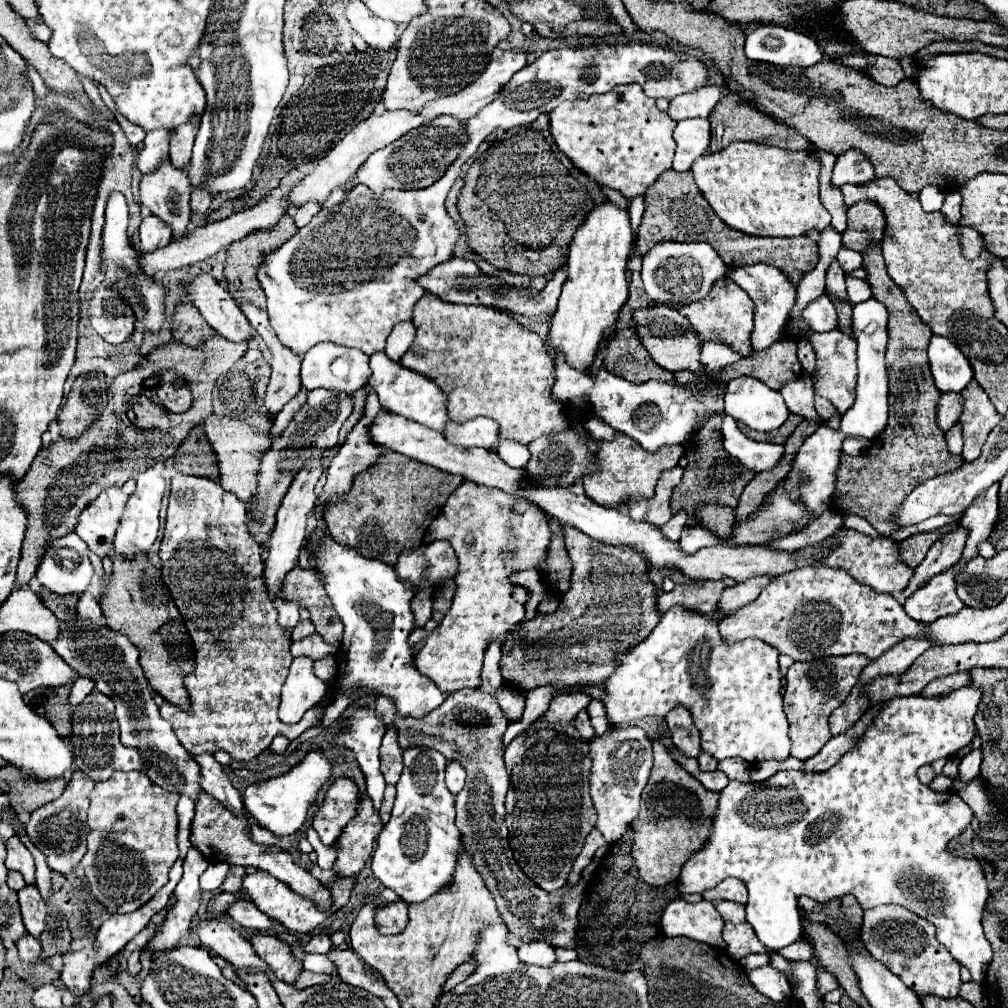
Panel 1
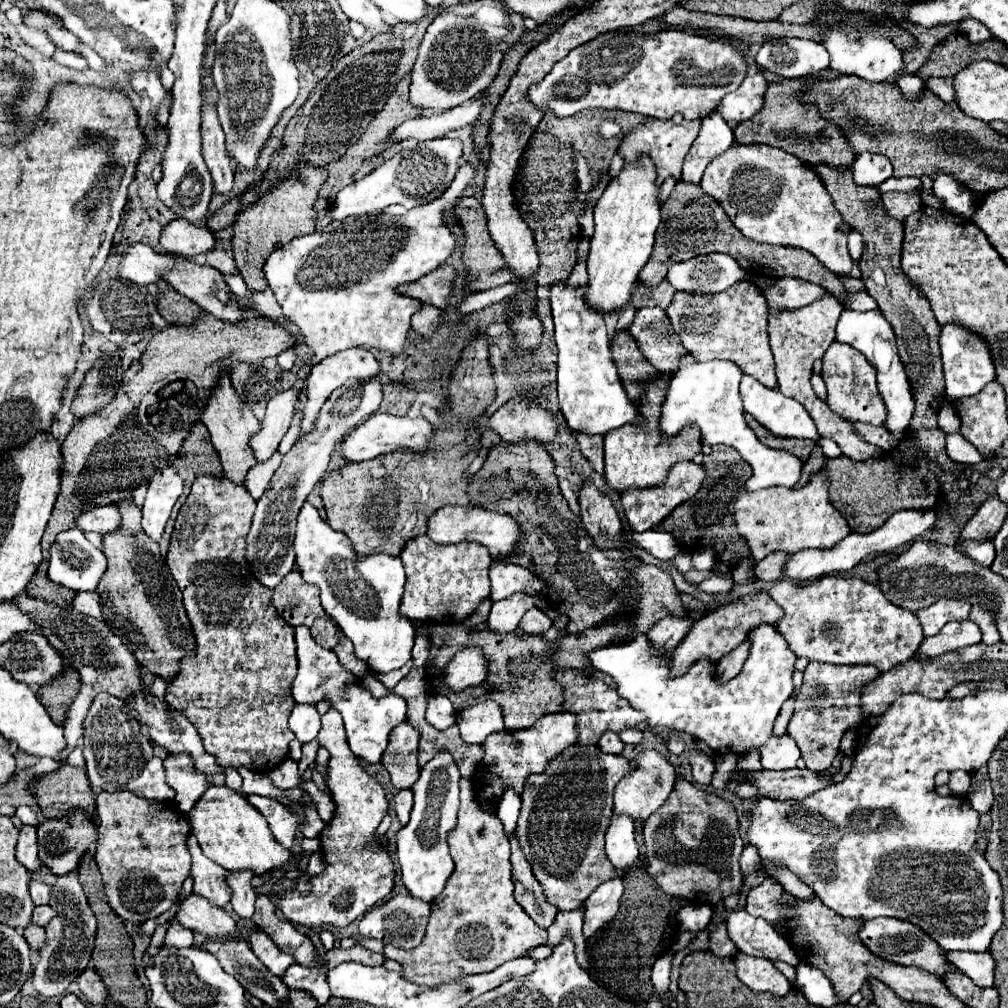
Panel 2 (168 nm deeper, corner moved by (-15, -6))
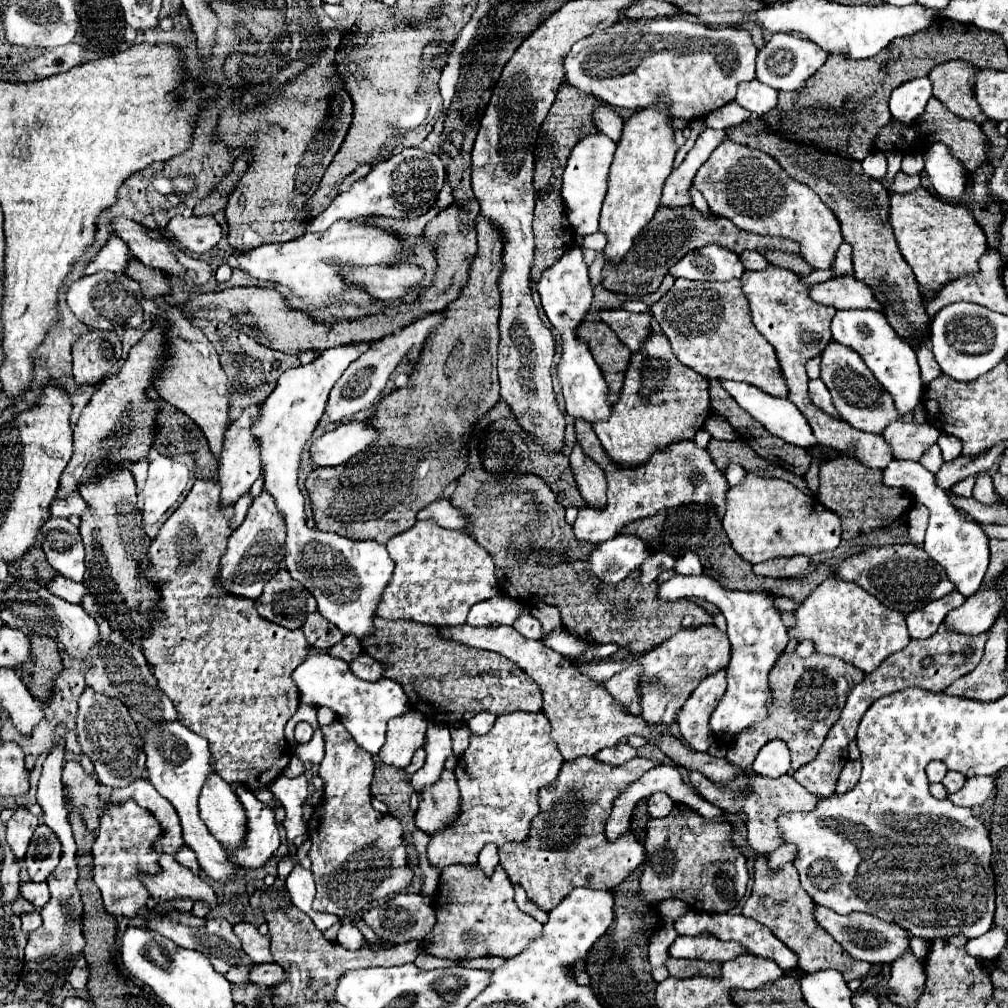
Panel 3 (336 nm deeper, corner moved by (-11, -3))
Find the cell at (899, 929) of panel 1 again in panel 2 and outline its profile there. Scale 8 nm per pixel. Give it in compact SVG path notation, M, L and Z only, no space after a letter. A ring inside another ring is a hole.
M875 918L875 920L867 920L859 928L857 936L859 936L859 940L875 956L881 956L887 962L903 964L903 966L917 966L917 968L929 970L929 972L933 972L933 974L937 974L941 978L943 978L943 972L947 972L947 968L951 968L951 964L943 956L943 950L939 948L939 944L935 944L931 940L931 936L927 936L923 930L919 930L917 926L913 926L911 922L895 920L895 918Z

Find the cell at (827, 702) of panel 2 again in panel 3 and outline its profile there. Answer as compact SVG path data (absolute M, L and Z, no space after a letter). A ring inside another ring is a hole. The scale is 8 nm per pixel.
M817 653L809 655L807 659L799 659L797 655L779 657L775 667L771 669L773 701L769 703L771 705L769 715L765 721L755 723L749 729L743 729L743 733L739 733L735 737L733 747L727 751L727 761L747 769L747 767L751 767L759 749L767 741L783 739L783 741L787 741L787 745L791 749L791 767L793 769L799 769L801 765L811 763L817 757L829 729L839 719L849 691L863 677L865 677L865 673L861 669L857 669L851 663L845 663L839 657L817 655Z

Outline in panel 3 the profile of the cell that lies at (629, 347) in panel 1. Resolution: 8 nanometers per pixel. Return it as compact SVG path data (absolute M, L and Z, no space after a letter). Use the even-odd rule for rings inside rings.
M603 321L581 323L579 337L589 343L595 361L599 361L599 367L609 383L609 401L617 403L625 381L625 371L633 353L615 337L613 329Z

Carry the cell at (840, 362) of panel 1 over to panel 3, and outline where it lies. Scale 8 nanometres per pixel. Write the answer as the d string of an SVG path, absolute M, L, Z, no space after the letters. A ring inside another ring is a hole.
M831 341L825 351L821 353L821 379L827 385L831 397L833 397L833 405L837 409L837 413L851 423L853 427L867 431L867 433L881 433L891 421L911 421L911 413L905 417L899 417L893 399L887 395L887 391L881 389L879 381L873 377L873 373L867 369L867 365L863 363L863 359L849 347Z

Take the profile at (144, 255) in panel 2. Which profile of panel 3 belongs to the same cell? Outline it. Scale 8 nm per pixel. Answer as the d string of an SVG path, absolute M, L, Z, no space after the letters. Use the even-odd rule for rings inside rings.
M111 235L109 241L105 243L105 247L93 257L93 261L87 265L85 275L93 275L97 271L111 271L111 273L125 273L127 271L127 263L131 261L131 253L127 249L127 243L117 237Z

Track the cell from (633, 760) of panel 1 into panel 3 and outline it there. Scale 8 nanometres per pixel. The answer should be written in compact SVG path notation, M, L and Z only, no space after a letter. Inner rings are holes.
M653 793L647 799L647 811L651 817L665 817L673 809L673 799L667 793Z

